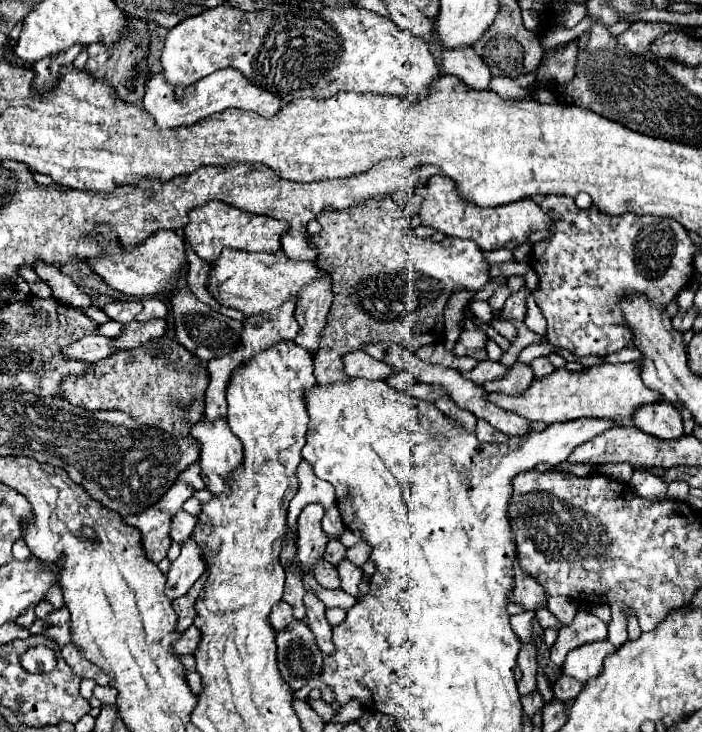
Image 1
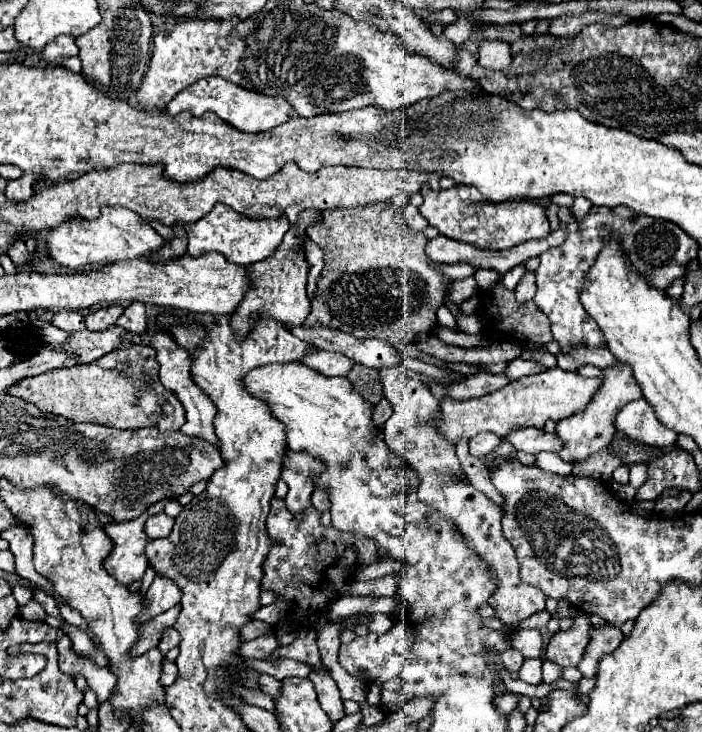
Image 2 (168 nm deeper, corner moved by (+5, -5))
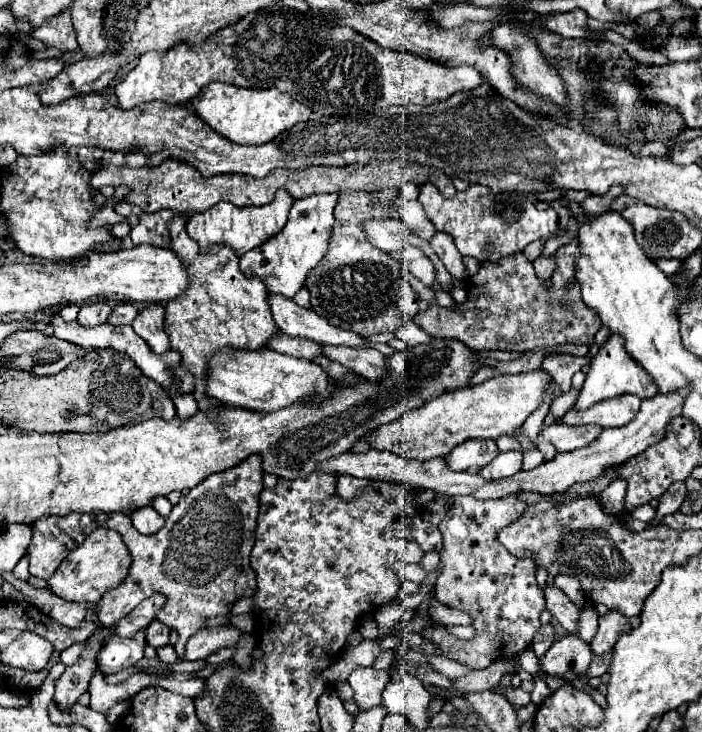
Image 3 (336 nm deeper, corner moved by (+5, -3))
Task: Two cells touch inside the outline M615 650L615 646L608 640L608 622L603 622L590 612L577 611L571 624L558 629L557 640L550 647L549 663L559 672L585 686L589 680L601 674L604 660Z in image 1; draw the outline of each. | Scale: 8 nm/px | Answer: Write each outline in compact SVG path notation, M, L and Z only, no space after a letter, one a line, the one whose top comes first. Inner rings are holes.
M577 611L571 624L558 629L557 640L550 647L549 663L559 670L567 653L587 643L604 640L608 640L608 622L590 612Z
M609 640L587 643L567 653L563 666L558 671L585 686L589 680L601 674L604 660L615 650Z

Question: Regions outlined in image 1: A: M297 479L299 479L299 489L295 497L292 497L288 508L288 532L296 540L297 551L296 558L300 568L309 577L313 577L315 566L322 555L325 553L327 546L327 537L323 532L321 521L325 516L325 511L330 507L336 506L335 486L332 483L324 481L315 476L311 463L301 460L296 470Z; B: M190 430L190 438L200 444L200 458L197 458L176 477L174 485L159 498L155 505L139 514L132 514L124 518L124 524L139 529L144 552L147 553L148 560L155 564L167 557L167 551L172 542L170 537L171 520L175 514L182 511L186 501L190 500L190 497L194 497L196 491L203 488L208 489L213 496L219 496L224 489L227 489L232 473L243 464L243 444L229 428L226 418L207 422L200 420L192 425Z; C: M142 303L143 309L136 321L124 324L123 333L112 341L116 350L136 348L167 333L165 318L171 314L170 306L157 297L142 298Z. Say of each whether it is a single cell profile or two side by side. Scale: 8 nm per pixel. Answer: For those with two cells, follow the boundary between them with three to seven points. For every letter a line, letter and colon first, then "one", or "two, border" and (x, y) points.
A: two, border (325, 510), (317, 502), (307, 504), (298, 514), (296, 539)
B: two, border (200, 458), (200, 474), (205, 487)
C: two, border (164, 318), (158, 317), (146, 321), (136, 320)

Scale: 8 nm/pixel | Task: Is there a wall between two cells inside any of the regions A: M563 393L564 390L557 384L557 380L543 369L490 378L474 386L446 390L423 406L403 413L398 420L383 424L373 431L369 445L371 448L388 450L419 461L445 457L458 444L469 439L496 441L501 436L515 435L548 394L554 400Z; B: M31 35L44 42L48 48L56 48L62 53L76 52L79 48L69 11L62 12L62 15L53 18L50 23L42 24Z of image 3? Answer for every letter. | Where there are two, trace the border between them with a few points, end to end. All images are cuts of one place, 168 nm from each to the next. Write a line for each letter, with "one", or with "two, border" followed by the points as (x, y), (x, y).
A: one
B: one

